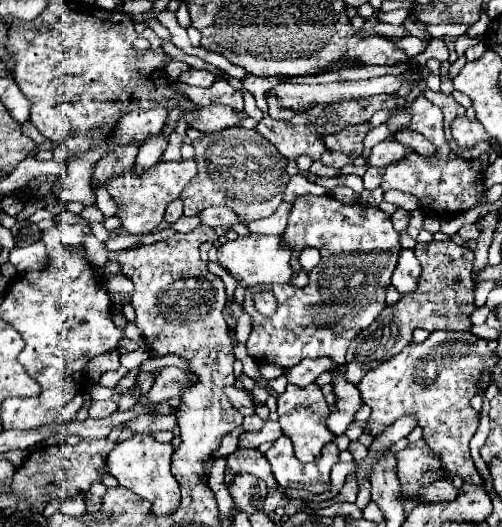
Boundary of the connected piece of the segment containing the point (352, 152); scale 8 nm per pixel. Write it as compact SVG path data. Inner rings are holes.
M361 124L355 128L343 130L339 136L327 136L323 140L325 140L327 150L337 150L337 152L347 154L349 158L357 158L363 152L361 142L363 142L365 134L367 134L367 124Z

